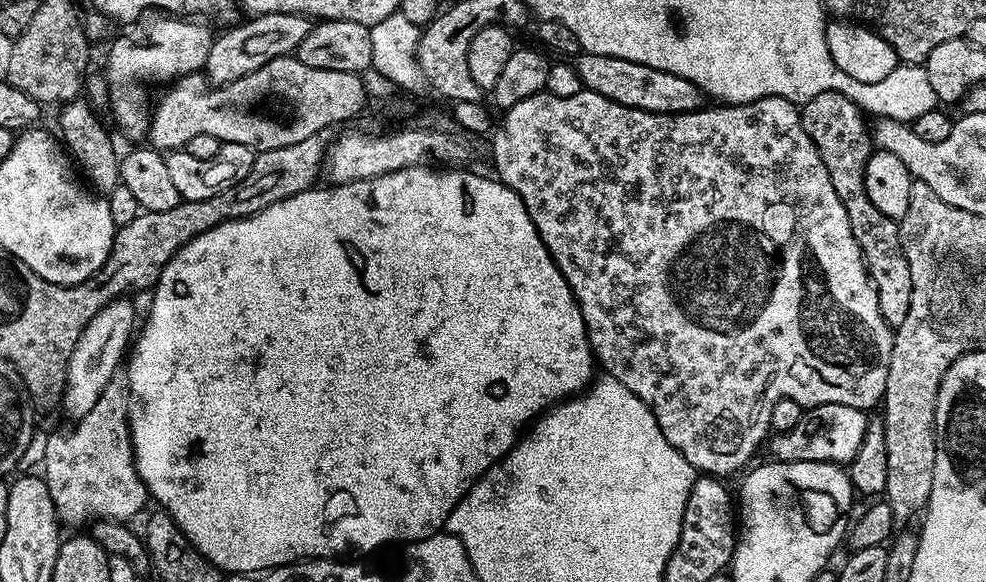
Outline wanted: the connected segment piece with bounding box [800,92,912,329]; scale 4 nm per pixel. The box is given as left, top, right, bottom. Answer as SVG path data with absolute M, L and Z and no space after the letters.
M837 92L818 94L818 98L810 98L810 102L800 108L802 126L816 144L818 154L826 166L826 174L830 174L834 194L838 194L842 206L846 206L850 230L864 255L868 277L876 287L882 318L886 318L890 327L896 329L902 326L902 321L910 311L910 266L902 250L899 223L882 214L882 210L878 210L878 206L870 202L870 194L866 194L866 162L872 157L874 145L869 121L864 121L864 116L865 113L854 101Z

